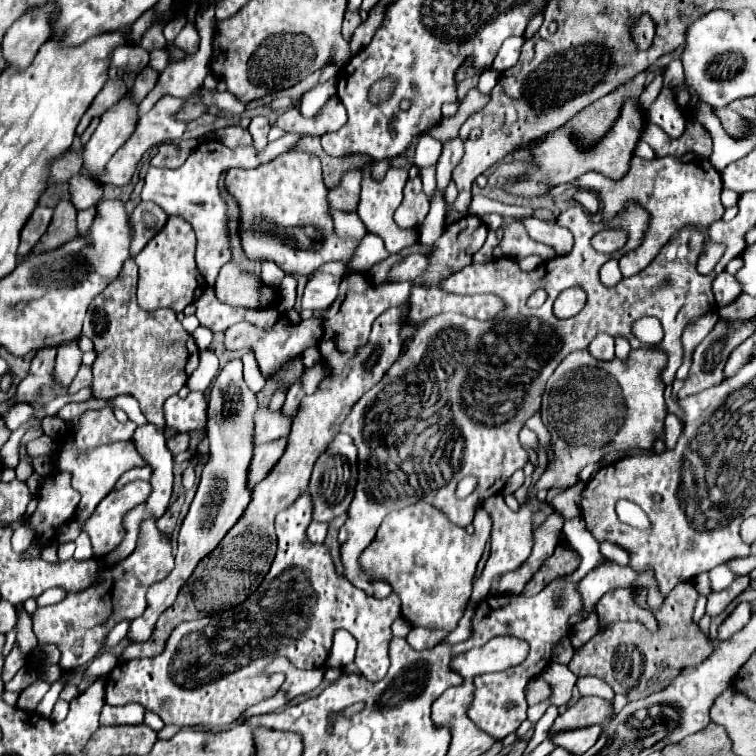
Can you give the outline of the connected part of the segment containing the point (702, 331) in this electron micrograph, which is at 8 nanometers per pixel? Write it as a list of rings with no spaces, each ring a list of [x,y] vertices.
[[[707,311],[705,315],[701,315],[695,323],[691,323],[685,333],[683,333],[683,347],[685,347],[685,359],[683,359],[683,365],[679,367],[675,380],[683,380],[687,377],[687,371],[689,371],[689,365],[691,365],[691,355],[693,355],[693,349],[701,343],[701,339],[715,327],[715,323],[719,321],[719,315],[717,311]]]

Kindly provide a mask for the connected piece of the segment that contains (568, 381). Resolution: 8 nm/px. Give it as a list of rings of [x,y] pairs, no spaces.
[[[643,347],[637,353],[641,353],[643,363],[637,363],[633,359],[635,355],[631,355],[627,363],[621,363],[619,359],[603,363],[593,359],[587,351],[573,351],[559,363],[555,373],[547,381],[543,393],[543,405],[541,405],[541,417],[543,417],[543,425],[551,433],[555,461],[541,475],[541,479],[535,485],[535,491],[551,489],[551,487],[569,489],[579,483],[579,473],[583,471],[583,467],[589,463],[599,463],[605,453],[651,449],[655,439],[663,439],[663,419],[667,415],[667,405],[663,399],[665,383],[661,381],[661,369],[665,367],[667,357],[663,351],[649,347]]]

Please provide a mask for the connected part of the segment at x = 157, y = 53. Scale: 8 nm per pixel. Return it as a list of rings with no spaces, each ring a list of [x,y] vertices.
[[[167,47],[155,49],[155,51],[151,51],[149,55],[151,55],[149,65],[151,65],[153,69],[157,69],[157,71],[163,71],[165,65],[167,65],[167,61],[169,61],[169,51],[167,51]]]

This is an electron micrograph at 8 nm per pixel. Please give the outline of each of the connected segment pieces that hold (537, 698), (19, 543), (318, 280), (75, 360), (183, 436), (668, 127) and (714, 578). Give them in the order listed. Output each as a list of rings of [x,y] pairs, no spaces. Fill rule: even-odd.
[[[541,677],[531,679],[531,681],[527,683],[527,687],[525,687],[525,699],[527,699],[527,705],[541,703],[541,701],[545,701],[550,695],[550,685],[547,685],[545,679],[541,679]]]
[[[25,524],[20,525],[14,530],[11,538],[13,550],[23,552],[30,545],[32,540],[32,531],[27,526],[25,526]]]
[[[313,273],[309,277],[305,293],[303,293],[302,310],[327,309],[337,297],[339,283],[341,283],[341,277],[333,277],[333,275],[325,275],[325,273]]]
[[[77,341],[63,343],[57,347],[57,357],[55,357],[55,369],[53,369],[53,381],[61,387],[69,387],[71,381],[75,379],[79,365],[81,365],[81,349],[77,347]]]
[[[177,433],[173,439],[167,439],[167,449],[177,455],[189,449],[189,433]]]
[[[663,87],[657,101],[651,103],[647,109],[647,121],[659,125],[671,139],[677,139],[683,135],[687,125],[687,115],[679,107],[675,99],[675,91],[669,87]]]
[[[719,565],[709,573],[709,581],[711,581],[711,589],[713,591],[721,591],[729,585],[729,581],[733,581],[737,575],[731,573],[731,569],[727,565]]]

